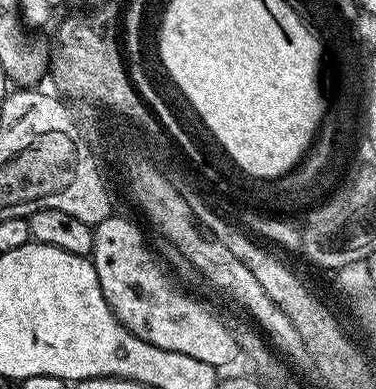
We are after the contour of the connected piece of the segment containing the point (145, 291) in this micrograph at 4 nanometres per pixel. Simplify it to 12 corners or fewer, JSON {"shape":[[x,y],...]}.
{"shape":[[130,220],[93,225],[92,263],[132,335],[223,366],[234,333],[170,281]]}

